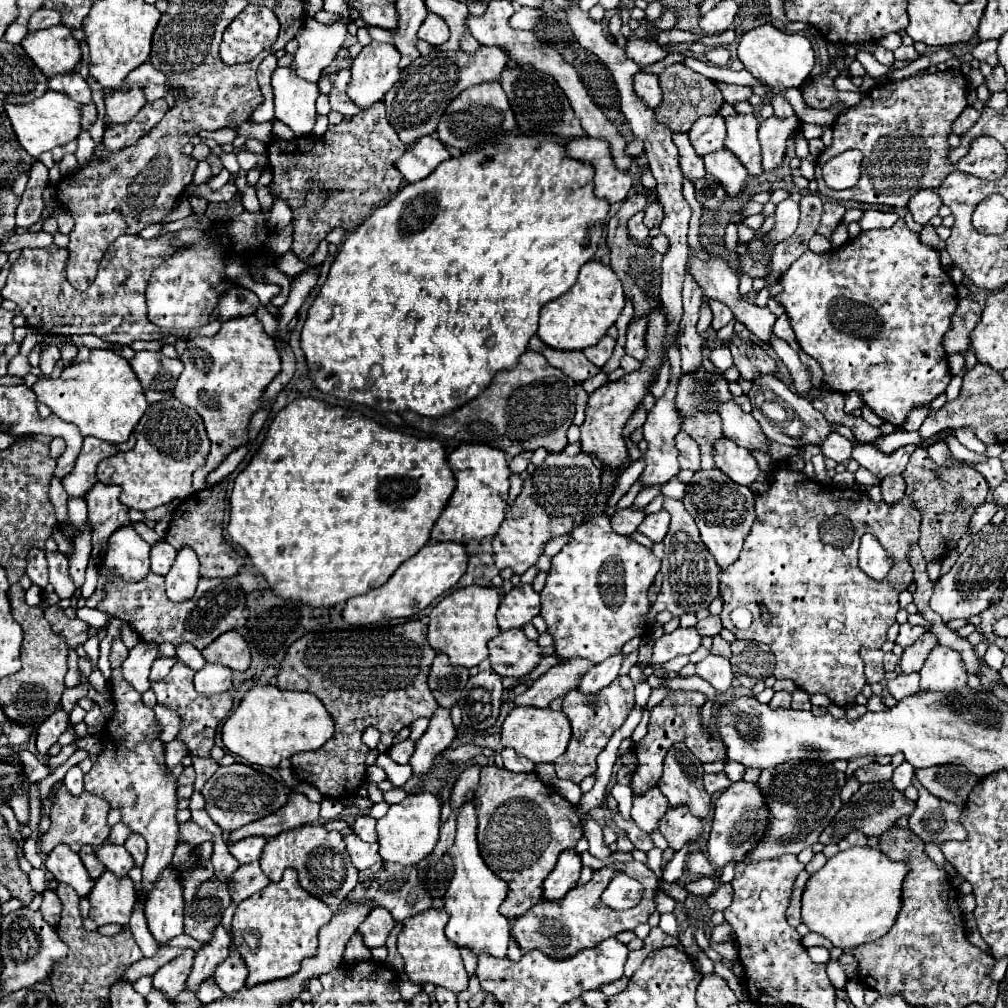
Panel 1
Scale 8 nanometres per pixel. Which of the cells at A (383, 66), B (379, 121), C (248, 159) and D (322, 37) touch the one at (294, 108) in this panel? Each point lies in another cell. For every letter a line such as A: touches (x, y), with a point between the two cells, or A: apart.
A: apart
B: touches (303, 136)
C: apart
D: touches (302, 77)

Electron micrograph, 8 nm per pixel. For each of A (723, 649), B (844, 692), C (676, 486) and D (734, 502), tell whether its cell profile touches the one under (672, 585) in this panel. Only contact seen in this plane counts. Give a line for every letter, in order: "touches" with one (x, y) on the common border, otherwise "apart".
A: apart
B: touches (719, 582)
C: touches (673, 498)
D: touches (699, 535)

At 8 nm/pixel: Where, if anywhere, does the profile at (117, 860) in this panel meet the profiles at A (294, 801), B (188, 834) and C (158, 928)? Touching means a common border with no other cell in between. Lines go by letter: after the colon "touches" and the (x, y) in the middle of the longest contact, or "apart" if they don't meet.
A: apart
B: apart
C: apart

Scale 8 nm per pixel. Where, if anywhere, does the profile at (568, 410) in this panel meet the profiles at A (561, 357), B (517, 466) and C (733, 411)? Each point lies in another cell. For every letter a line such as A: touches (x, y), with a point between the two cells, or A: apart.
A: touches (552, 365)
B: touches (520, 453)
C: apart

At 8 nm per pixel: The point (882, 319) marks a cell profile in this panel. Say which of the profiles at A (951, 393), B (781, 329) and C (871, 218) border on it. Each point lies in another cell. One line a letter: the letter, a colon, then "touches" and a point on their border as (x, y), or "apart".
A: touches (948, 384)
B: touches (793, 330)
C: touches (882, 227)

